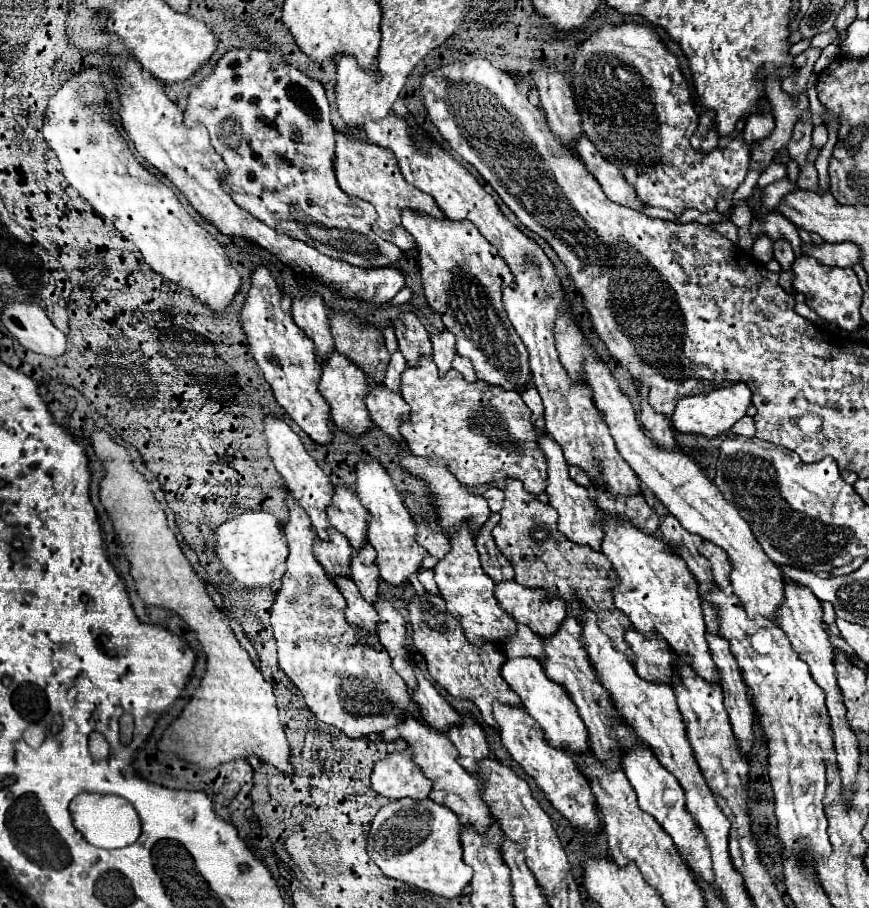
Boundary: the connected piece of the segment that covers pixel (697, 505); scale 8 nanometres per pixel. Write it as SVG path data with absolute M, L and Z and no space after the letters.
M564 307L562 317L556 321L556 335L558 335L558 353L564 369L570 373L572 379L586 379L586 383L592 387L594 403L598 405L598 409L602 409L618 451L622 453L626 463L634 469L642 485L646 485L666 505L666 509L682 523L686 531L716 543L728 553L732 561L730 585L734 595L740 599L744 611L752 619L756 615L762 615L764 619L778 623L776 613L778 607L782 607L782 599L784 599L784 577L778 565L774 565L768 559L768 555L762 551L762 547L756 543L750 525L738 515L738 511L722 497L714 481L710 481L706 473L686 453L658 449L658 445L644 435L632 403L620 391L618 383L612 377L612 371L598 359L598 355L586 343L568 307Z

